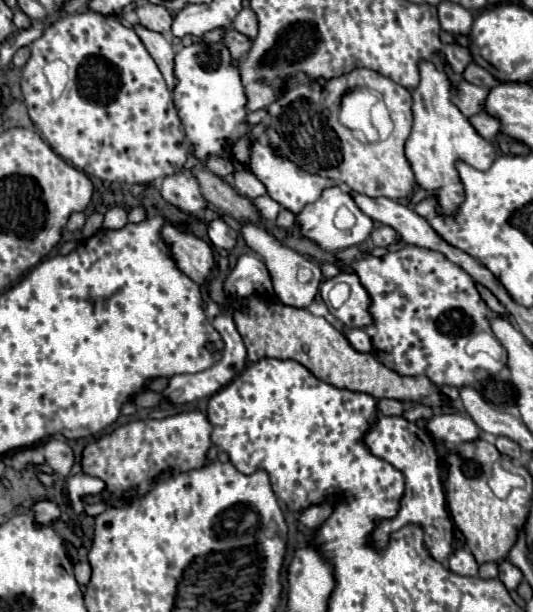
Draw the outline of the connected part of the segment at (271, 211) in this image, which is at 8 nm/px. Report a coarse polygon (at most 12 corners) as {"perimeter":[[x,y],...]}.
{"perimeter":[[269,195],[253,199],[261,219],[275,223],[281,205]]}

